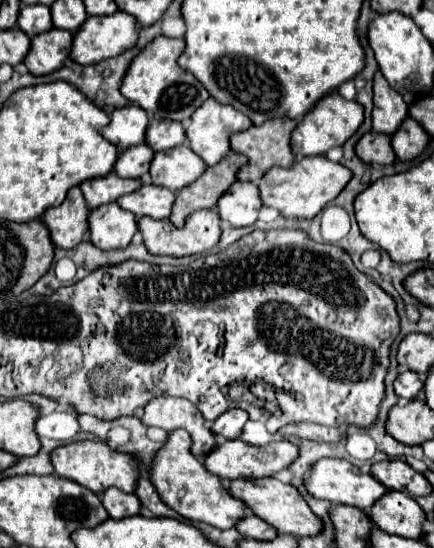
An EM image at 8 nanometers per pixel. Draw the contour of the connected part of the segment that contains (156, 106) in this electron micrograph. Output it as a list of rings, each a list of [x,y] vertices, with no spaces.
[[[163,18],[163,34],[165,36],[157,36],[135,56],[135,60],[131,62],[127,70],[127,76],[123,78],[121,92],[123,96],[127,96],[127,100],[145,108],[151,116],[169,118],[169,120],[177,120],[185,124],[189,122],[195,108],[199,108],[203,100],[207,100],[211,94],[207,92],[207,88],[203,88],[203,84],[199,84],[199,80],[191,72],[183,70],[177,64],[177,58],[183,54],[187,46],[183,40],[185,20],[183,18]]]

